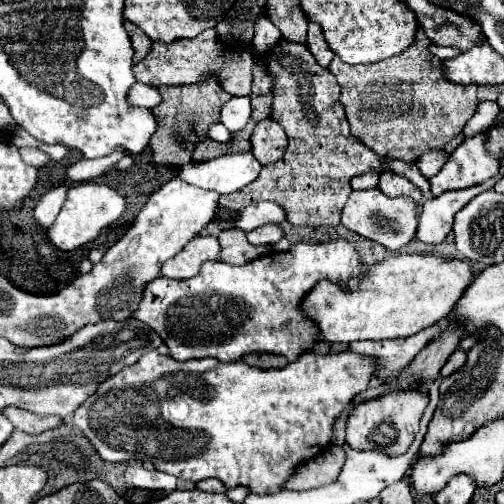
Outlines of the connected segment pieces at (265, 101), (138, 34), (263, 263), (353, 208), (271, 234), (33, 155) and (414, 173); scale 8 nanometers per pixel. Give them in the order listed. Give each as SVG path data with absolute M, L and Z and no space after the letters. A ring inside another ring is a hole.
M272 93L264 95L250 95L252 99L252 117L256 117L256 123L262 121L264 117L270 117L270 107L272 107Z
M124 21L124 27L126 27L126 31L130 35L130 41L132 41L132 47L134 47L134 63L138 63L148 55L150 47L152 47L152 39L148 39L148 35L144 35L144 31L140 31L130 21Z
M332 241L332 243L298 243L294 249L286 253L268 253L256 261L250 261L242 267L234 267L222 261L206 261L200 273L192 279L176 281L166 277L156 277L142 291L142 301L134 311L134 317L146 325L150 325L162 341L168 345L170 355L176 361L188 361L198 357L214 357L222 363L240 361L248 353L276 353L284 355L288 361L296 361L300 353L310 351L316 345L316 327L304 319L300 311L300 301L304 295L322 279L334 283L348 283L358 273L360 267L358 253L348 241ZM220 323L228 323L230 333L222 333Z
M380 189L352 191L352 195L342 211L342 225L346 225L350 231L354 231L370 241L384 245L386 249L398 251L410 239L414 239L416 227L418 227L418 211L416 211L416 203L408 197L390 199Z
M270 223L270 225L258 227L258 229L248 233L248 241L252 245L274 245L282 237L284 237L284 231L282 231L282 227L278 223Z
M20 149L20 155L22 155L24 163L34 165L34 167L42 167L42 165L46 165L48 159L50 159L50 157L48 157L44 151L40 151L40 149Z
M388 159L388 167L390 167L390 171L394 171L394 173L406 177L408 181L412 181L420 191L424 191L424 193L430 191L428 179L418 171L418 167L414 163L404 163L404 161L396 161L396 159Z

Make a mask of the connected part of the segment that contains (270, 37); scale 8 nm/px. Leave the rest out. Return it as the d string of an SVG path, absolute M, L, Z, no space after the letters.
M260 15L254 23L254 53L262 57L270 47L274 47L280 41L280 37L280 31L270 23L270 19L266 15Z

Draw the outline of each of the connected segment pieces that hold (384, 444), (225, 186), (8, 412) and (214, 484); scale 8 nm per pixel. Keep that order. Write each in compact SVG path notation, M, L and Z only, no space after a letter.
M392 389L382 397L360 403L348 417L346 443L358 451L380 451L386 455L402 455L418 431L420 415L428 405L428 395L420 389Z
M228 153L202 163L188 163L178 169L178 177L216 193L234 193L252 183L262 165L252 153Z
M6 407L2 413L10 419L10 423L14 423L16 429L22 429L22 431L26 431L30 435L38 435L38 433L44 433L48 429L54 429L54 427L62 425L62 419L56 417L56 415L40 417L36 413L24 411L20 407Z
M208 477L208 479L202 479L202 481L198 481L196 483L196 487L198 489L202 489L202 491L228 491L228 487L220 481L220 479L216 479L216 477Z

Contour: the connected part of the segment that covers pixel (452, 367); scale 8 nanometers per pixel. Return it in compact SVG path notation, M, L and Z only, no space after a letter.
M456 349L456 351L448 357L448 361L444 363L444 367L442 367L440 375L442 375L442 377L448 377L448 375L450 375L450 373L454 373L456 369L460 369L460 367L464 365L464 361L466 361L466 353L464 353L464 351L460 351L460 349Z

